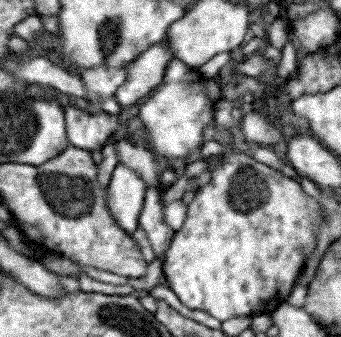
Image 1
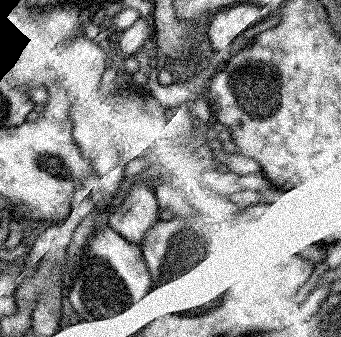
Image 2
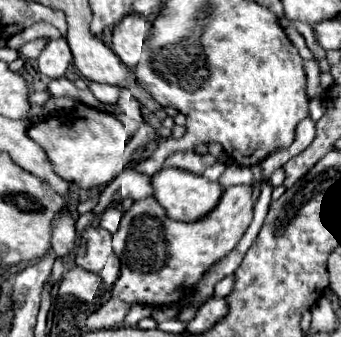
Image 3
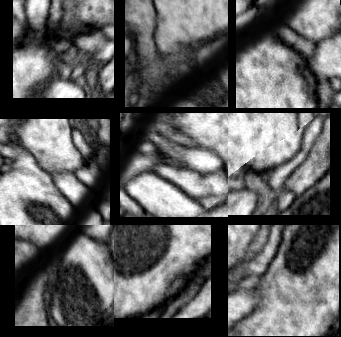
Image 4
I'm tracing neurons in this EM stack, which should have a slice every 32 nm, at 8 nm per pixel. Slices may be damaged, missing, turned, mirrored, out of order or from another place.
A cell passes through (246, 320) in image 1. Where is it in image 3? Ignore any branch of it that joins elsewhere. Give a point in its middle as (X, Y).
(317, 108)

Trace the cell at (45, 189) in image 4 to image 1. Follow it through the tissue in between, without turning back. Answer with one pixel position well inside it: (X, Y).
(103, 17)

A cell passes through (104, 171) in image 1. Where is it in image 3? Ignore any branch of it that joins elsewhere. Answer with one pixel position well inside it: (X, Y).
(133, 187)

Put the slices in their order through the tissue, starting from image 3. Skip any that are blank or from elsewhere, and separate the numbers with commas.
3, 2, 4, 1

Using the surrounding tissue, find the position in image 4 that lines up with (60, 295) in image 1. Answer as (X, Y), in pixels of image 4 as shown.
(261, 292)

